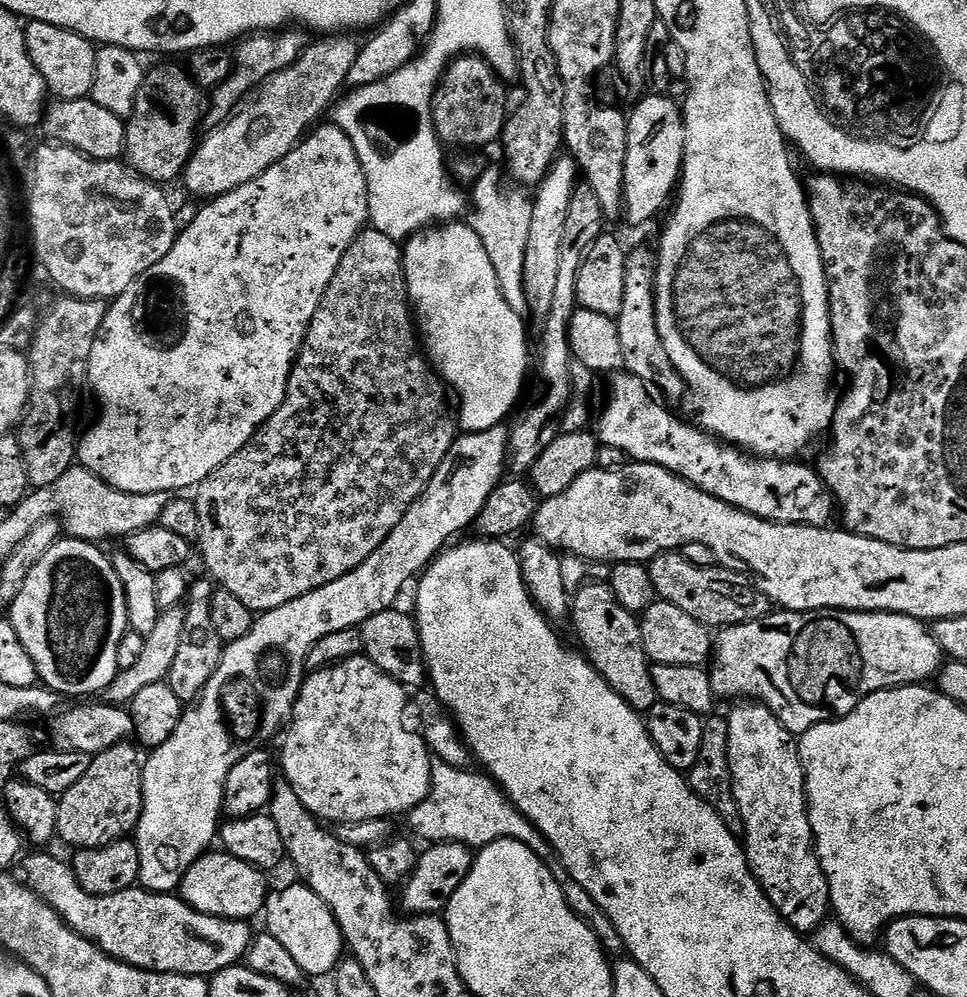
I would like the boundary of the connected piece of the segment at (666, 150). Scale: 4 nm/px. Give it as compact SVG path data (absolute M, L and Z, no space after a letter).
M648 94L645 100L628 116L628 149L626 150L626 178L624 179L624 210L632 224L644 224L652 220L664 208L664 203L673 199L678 181L684 167L684 114L679 103L676 104L664 94Z

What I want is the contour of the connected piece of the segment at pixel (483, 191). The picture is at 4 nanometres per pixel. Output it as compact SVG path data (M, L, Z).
M483 169L470 192L470 211L467 223L472 225L474 234L482 238L482 246L486 246L486 254L490 254L490 262L494 266L494 274L498 274L498 286L510 302L510 310L519 316L529 315L526 290L524 289L524 267L526 266L526 242L530 242L530 218L532 217L532 200L523 187L510 182L505 169Z

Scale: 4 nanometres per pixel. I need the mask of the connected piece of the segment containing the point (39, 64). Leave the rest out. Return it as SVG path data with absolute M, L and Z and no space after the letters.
M31 21L24 29L26 50L45 80L47 91L58 100L82 100L91 97L96 73L97 45L85 36L79 36L50 22Z

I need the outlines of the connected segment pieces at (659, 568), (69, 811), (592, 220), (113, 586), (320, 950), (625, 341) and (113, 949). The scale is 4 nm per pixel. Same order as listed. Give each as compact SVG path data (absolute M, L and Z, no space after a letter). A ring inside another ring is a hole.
M675 551L655 556L648 564L648 569L657 597L678 606L678 610L686 610L690 618L698 618L698 622L702 622L707 628L723 630L735 624L761 620L770 611L768 597L758 591L747 576L729 568L694 566L694 562Z
M125 742L116 748L99 752L92 757L90 770L86 770L80 781L74 782L74 786L70 786L70 790L66 790L59 797L56 834L61 841L64 839L72 850L104 848L135 833L144 805L144 770L142 752L140 756L139 751L141 752L141 749L135 743Z
M587 182L577 184L574 198L570 198L570 211L566 213L566 238L562 238L562 259L558 270L558 283L554 290L554 303L550 306L550 314L543 321L544 345L540 348L540 384L544 389L540 397L521 414L511 421L508 433L508 451L510 453L511 471L516 474L531 473L534 462L554 442L558 434L552 429L552 423L563 417L568 411L572 399L572 319L576 317L579 305L578 274L584 265L592 247L598 242L600 236L605 235L606 221L602 202L598 202L598 194L594 194Z
M61 538L50 550L46 551L45 556L39 559L38 564L34 566L34 570L30 571L27 576L25 585L22 586L22 592L18 594L18 598L10 607L10 619L14 630L18 634L18 638L22 642L22 646L26 646L26 652L30 654L30 658L34 658L36 672L42 681L43 687L52 689L53 692L60 693L61 697L68 696L92 696L88 698L96 698L99 694L107 693L109 686L114 682L115 678L122 671L119 664L119 647L122 646L124 636L130 631L128 627L128 603L126 602L126 594L124 593L124 584L118 578L118 574L114 570L109 553L104 553L103 547L97 546L95 543L87 540L74 540L71 538Z
M303 883L286 887L280 892L269 893L265 900L266 932L278 940L302 966L305 977L331 977L346 956L344 935L326 902L314 894L314 890L304 887Z
M638 246L627 253L626 287L622 310L616 317L619 326L624 368L636 377L642 378L649 386L655 386L663 399L672 406L677 406L687 397L687 384L678 374L677 368L670 361L669 350L658 334L656 316L656 272L657 251L652 247Z
M27 856L23 857L19 865L19 879L38 893L79 936L86 937L89 942L99 946L107 956L121 960L123 964L140 968L143 972L169 972L175 976L210 978L215 972L237 967L248 955L248 948L254 939L254 931L252 932L251 928L253 925L249 921L227 920L202 914L191 908L179 895L153 892L143 886L127 888L118 894L91 896L89 892L80 888L76 875L65 861L63 864L52 856Z

